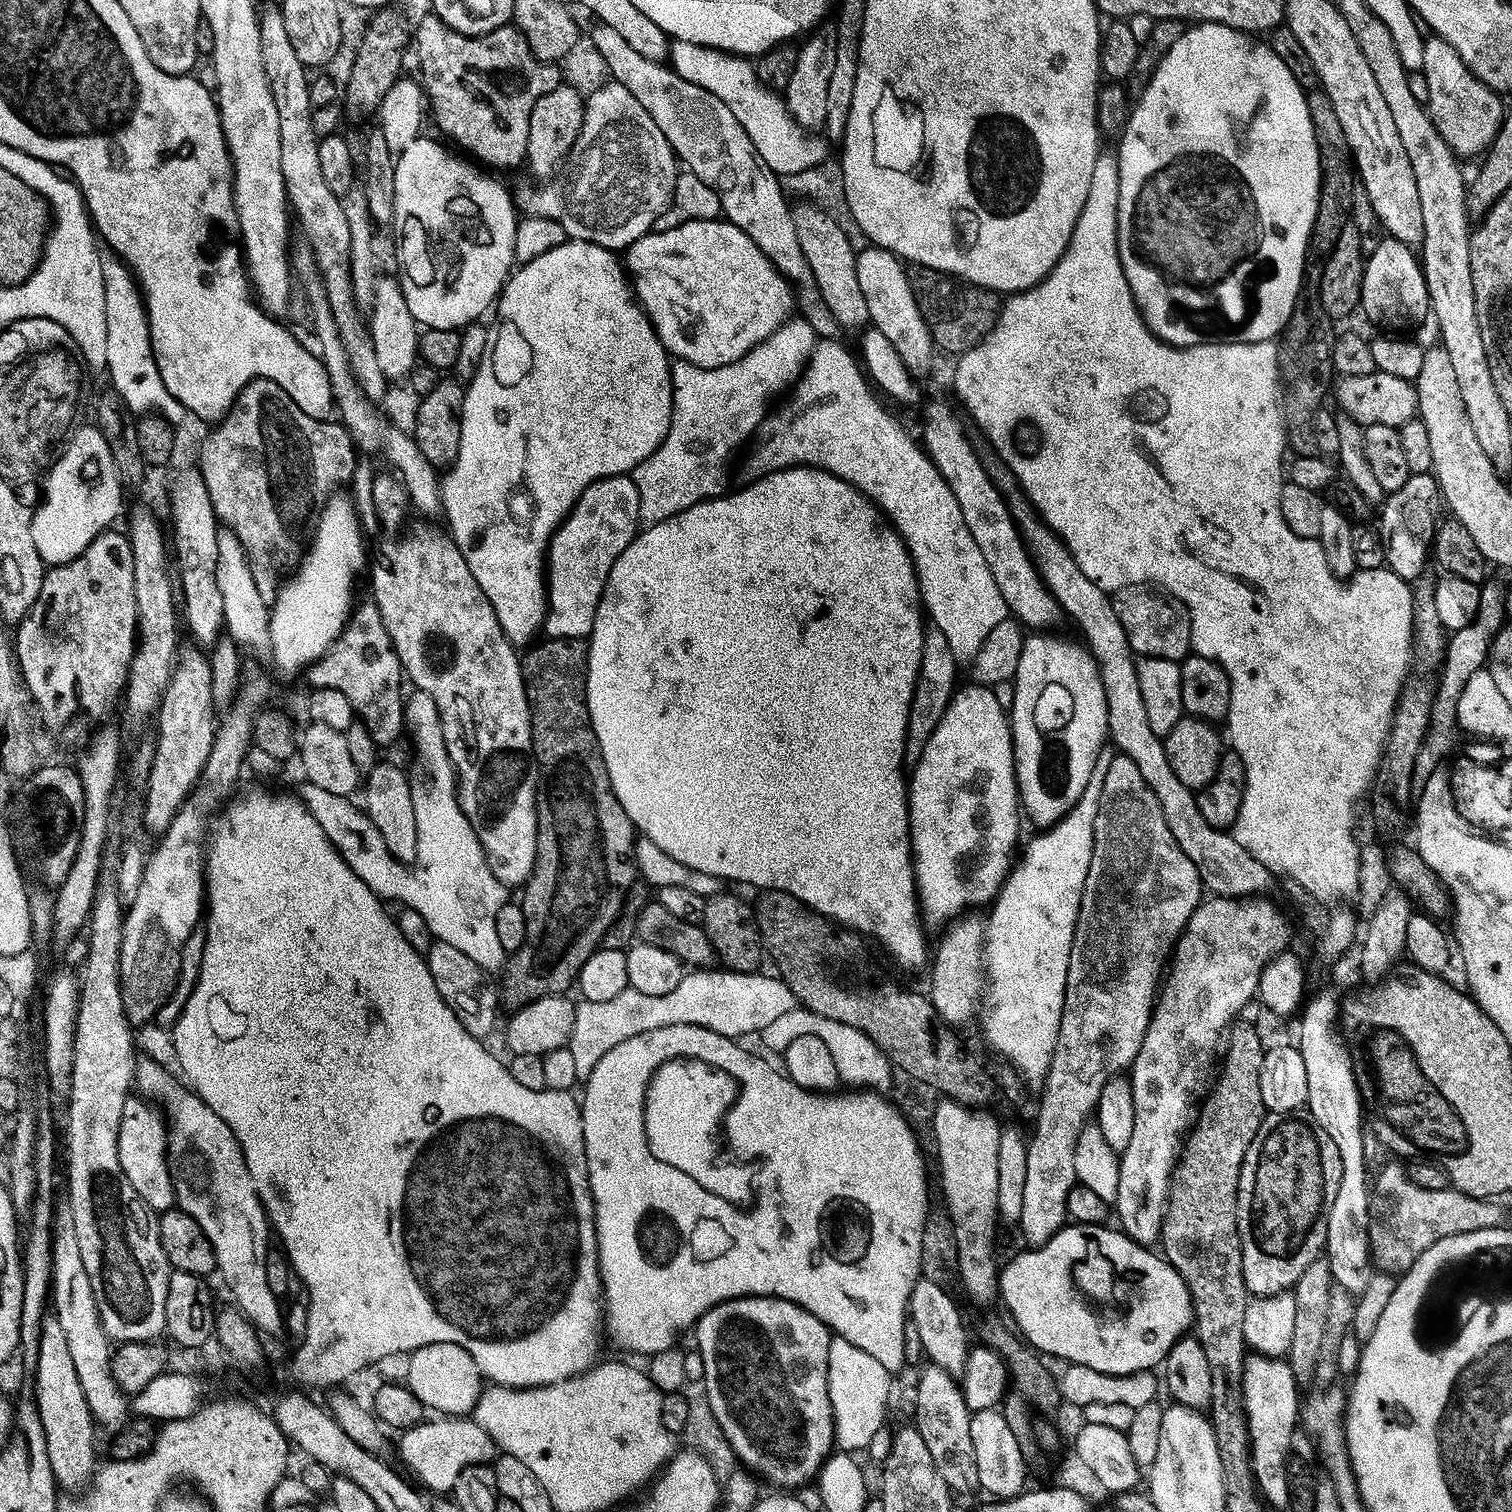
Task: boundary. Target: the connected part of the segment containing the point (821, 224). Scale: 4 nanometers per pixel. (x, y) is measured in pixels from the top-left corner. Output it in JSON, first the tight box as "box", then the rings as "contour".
{"box":[791,202,870,336],"contour":[[[800,202],[800,205],[795,205],[791,211],[802,254],[805,255],[819,294],[831,316],[837,320],[838,327],[844,334],[846,332],[856,336],[861,335],[870,324],[870,316],[858,283],[856,251],[850,248],[846,234],[827,217],[822,209],[809,202]]]}

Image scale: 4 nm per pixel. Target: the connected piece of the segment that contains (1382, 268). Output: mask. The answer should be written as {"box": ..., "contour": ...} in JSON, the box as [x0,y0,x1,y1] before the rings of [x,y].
{"box":[1360,236,1430,324],"contour":[[[1389,236],[1382,238],[1364,262],[1360,308],[1376,324],[1416,324],[1430,312],[1421,261],[1401,240]]]}

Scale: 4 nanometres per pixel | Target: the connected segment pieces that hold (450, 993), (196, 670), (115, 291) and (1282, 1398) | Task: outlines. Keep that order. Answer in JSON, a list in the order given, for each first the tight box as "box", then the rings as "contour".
[{"box":[426,940,498,1038],"contour":[[[436,940],[429,946],[426,953],[428,961],[428,969],[434,978],[434,986],[438,986],[438,994],[442,994],[442,998],[456,1011],[456,1017],[462,1022],[462,1026],[466,1031],[477,1038],[485,1038],[492,1032],[492,1027],[496,1024],[496,1000],[498,1004],[498,992],[492,989],[489,973],[480,969],[478,962],[473,962],[470,958],[466,958],[466,954],[462,954],[462,950],[458,950],[454,946],[450,946],[446,942]]]},{"box":[143,646,214,834],"contour":[[[196,646],[192,648],[181,647],[176,657],[176,663],[172,670],[172,676],[168,679],[168,689],[164,691],[164,696],[160,699],[158,707],[158,717],[160,716],[160,732],[155,733],[156,753],[152,769],[146,781],[148,792],[143,793],[144,797],[144,819],[143,827],[149,828],[155,834],[162,834],[170,826],[174,814],[184,800],[195,788],[197,780],[200,779],[205,764],[208,763],[208,755],[212,749],[214,739],[214,720],[212,724],[212,712],[214,705],[212,702],[212,662],[207,655],[203,656],[201,649]]]},{"box":[100,254,210,476],"contour":[[[115,254],[101,255],[100,265],[102,266],[102,278],[105,284],[105,304],[106,304],[106,373],[112,384],[116,387],[115,395],[126,405],[129,413],[132,414],[159,414],[174,426],[174,452],[168,468],[171,473],[180,476],[180,472],[200,472],[200,456],[202,446],[210,431],[209,423],[199,418],[198,414],[187,411],[177,400],[166,390],[166,386],[160,377],[160,371],[156,365],[156,360],[152,357],[152,339],[148,333],[148,318],[142,293],[137,281],[130,275],[129,269],[123,260]]]},{"box":[1244,1354,1302,1509],"contour":[[[1252,1354],[1244,1362],[1244,1413],[1248,1416],[1248,1433],[1252,1439],[1252,1469],[1256,1475],[1256,1487],[1263,1499],[1276,1508],[1287,1509],[1287,1462],[1293,1451],[1292,1435],[1298,1428],[1298,1413],[1302,1408],[1301,1397],[1296,1397],[1298,1381],[1287,1359]]]}]

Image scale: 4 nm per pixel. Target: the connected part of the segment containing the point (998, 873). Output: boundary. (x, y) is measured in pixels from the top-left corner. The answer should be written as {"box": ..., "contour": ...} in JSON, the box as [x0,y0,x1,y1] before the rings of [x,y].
{"box":[906,682,1022,926],"contour":[[[970,682],[965,688],[957,687],[934,734],[926,742],[920,761],[911,769],[906,784],[908,830],[912,837],[918,907],[925,925],[944,926],[969,910],[976,910],[979,904],[991,905],[1013,867],[1022,805],[1016,787],[1016,749],[1012,747],[1010,716],[1000,703],[1001,697],[987,684]]]}

